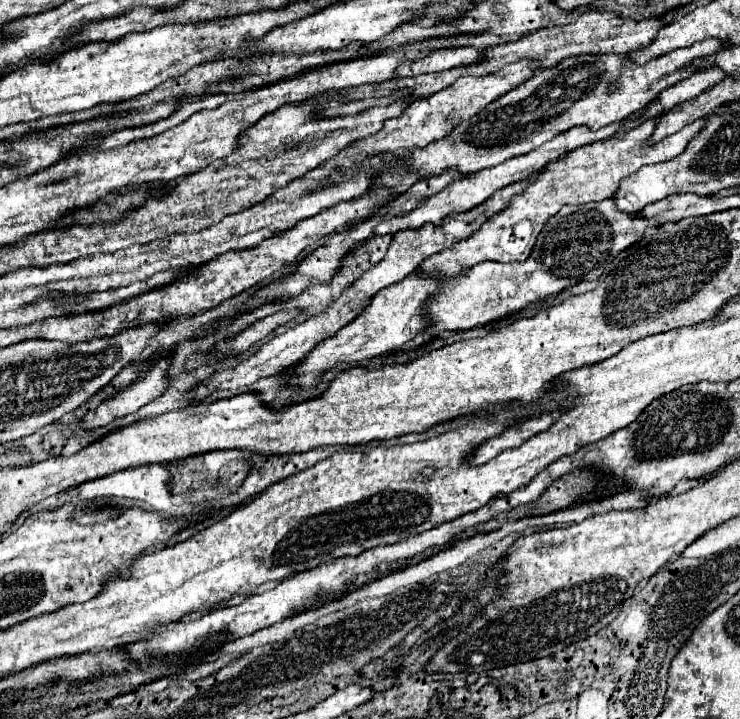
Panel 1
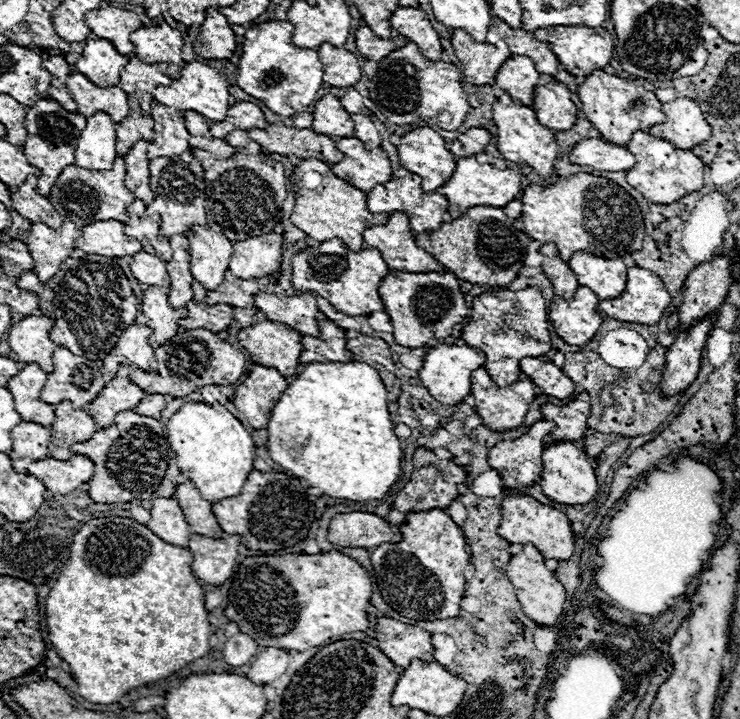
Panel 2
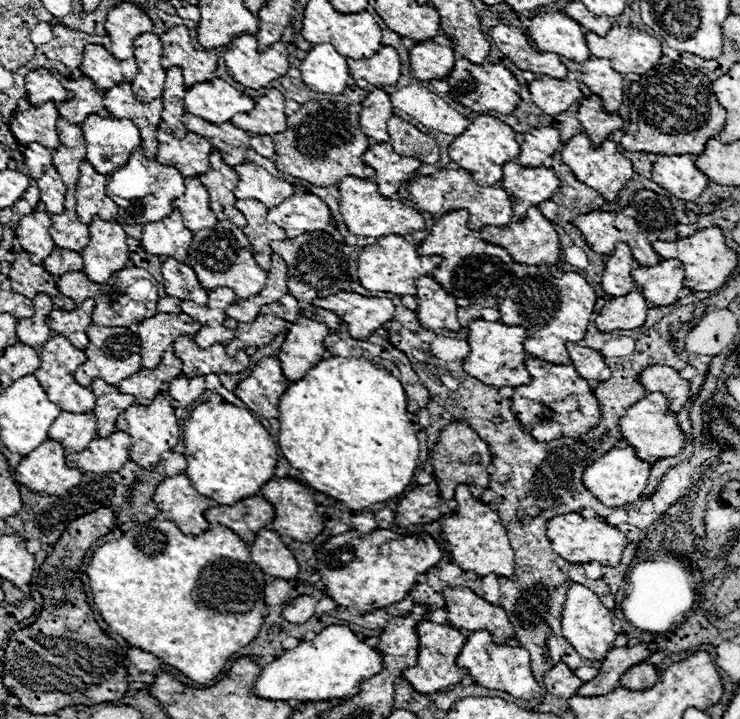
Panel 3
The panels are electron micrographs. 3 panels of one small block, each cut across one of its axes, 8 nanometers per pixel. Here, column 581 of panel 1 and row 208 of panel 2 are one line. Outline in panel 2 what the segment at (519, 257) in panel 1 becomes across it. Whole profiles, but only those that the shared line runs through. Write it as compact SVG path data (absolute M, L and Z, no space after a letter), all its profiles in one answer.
M192 150L172 156L172 158L160 158L150 160L150 188L156 194L154 202L148 204L146 214L160 214L160 234L172 236L172 234L188 234L192 226L208 226L206 222L206 210L204 210L204 168L200 168L200 162L194 158Z

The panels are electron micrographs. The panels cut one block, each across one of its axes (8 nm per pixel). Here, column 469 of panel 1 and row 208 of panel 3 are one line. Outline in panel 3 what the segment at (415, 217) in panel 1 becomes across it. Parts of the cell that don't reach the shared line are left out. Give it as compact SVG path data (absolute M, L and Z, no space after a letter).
M186 178L186 192L174 200L174 208L178 208L184 216L184 224L192 228L192 232L202 228L212 228L216 224L216 216L210 210L210 196L208 190L202 186L198 178Z

